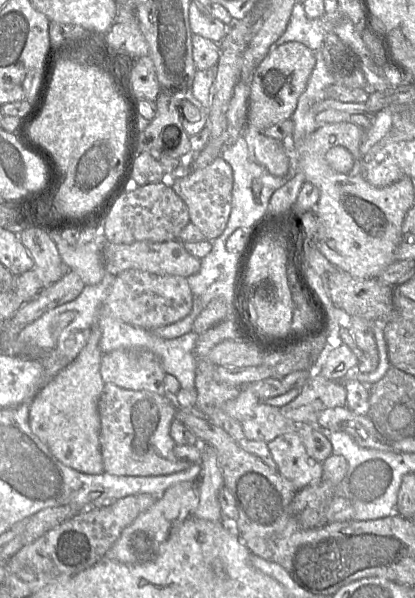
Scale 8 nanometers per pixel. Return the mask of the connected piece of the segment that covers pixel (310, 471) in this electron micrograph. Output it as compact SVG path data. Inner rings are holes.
M298 431L280 435L267 446L278 473L289 480L297 491L322 480L322 462L307 454Z

